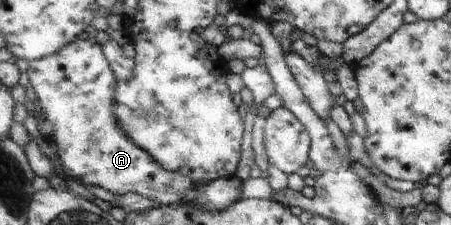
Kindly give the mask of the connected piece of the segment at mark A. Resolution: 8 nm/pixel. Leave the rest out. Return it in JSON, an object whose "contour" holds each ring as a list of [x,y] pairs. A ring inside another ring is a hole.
{"contour":[[[91,36],[87,40],[77,38],[56,53],[31,61],[27,75],[41,103],[43,117],[55,125],[52,143],[66,177],[72,177],[84,186],[102,187],[114,196],[136,192],[162,206],[184,202],[188,191],[198,188],[188,176],[165,170],[123,130],[115,114],[117,74],[110,67],[101,45]]]}

